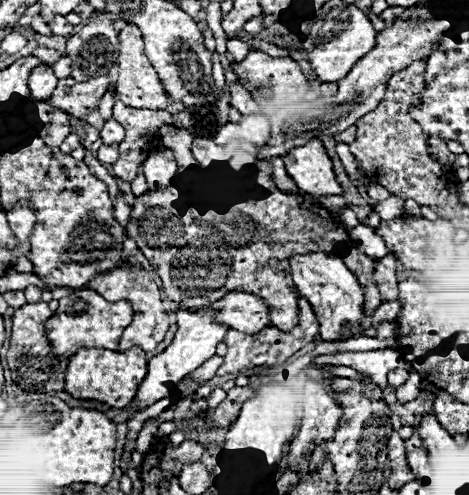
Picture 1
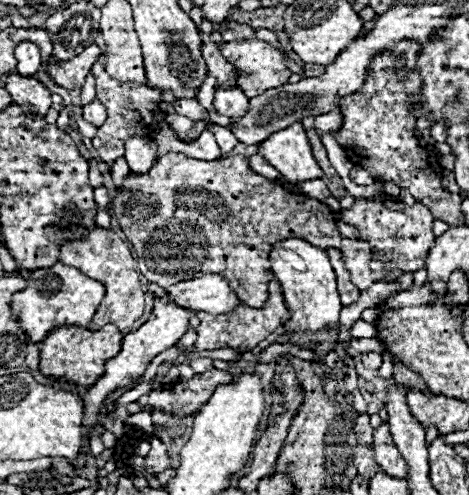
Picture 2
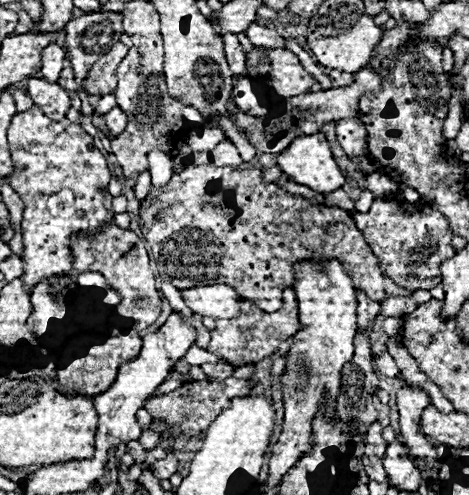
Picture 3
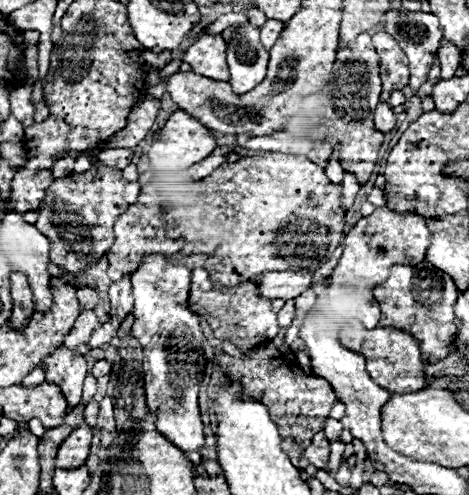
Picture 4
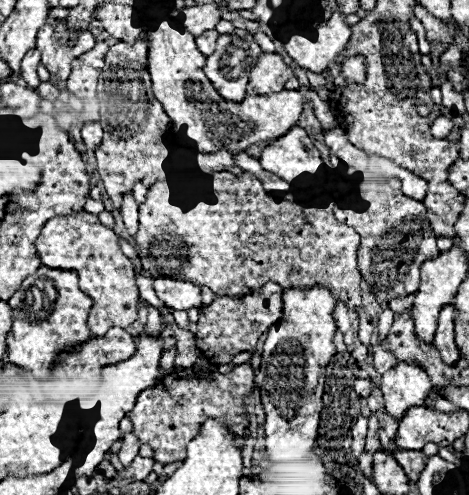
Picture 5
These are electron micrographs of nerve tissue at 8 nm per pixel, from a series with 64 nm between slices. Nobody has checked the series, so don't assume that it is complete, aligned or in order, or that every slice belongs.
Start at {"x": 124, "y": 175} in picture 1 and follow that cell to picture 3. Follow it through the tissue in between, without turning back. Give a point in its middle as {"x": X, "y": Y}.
{"x": 155, "y": 119}

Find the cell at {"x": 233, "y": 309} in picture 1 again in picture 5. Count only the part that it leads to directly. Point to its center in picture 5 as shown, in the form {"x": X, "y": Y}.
{"x": 176, "y": 294}

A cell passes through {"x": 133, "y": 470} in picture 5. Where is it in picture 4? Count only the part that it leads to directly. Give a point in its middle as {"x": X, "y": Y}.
{"x": 317, "y": 456}

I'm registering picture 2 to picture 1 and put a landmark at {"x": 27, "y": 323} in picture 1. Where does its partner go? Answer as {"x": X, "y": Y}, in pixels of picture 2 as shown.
{"x": 2, "y": 294}

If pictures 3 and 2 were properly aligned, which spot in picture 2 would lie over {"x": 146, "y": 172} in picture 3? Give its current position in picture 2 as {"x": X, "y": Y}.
{"x": 126, "y": 169}

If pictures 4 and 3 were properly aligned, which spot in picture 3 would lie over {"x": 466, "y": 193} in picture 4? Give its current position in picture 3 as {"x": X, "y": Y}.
{"x": 27, "y": 198}

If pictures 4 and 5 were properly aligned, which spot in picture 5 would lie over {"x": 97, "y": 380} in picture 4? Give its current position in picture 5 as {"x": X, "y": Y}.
{"x": 369, "y": 398}

